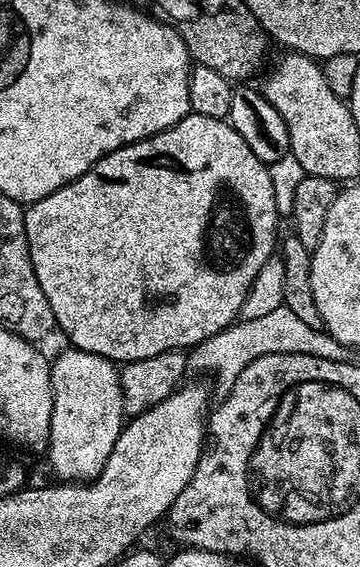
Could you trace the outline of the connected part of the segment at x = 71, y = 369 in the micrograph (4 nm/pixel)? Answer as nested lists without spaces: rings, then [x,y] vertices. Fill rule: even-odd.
[[[67,348],[51,362],[51,391],[53,416],[45,458],[51,461],[52,472],[63,482],[98,478],[125,425],[123,389],[116,363],[93,352]]]

